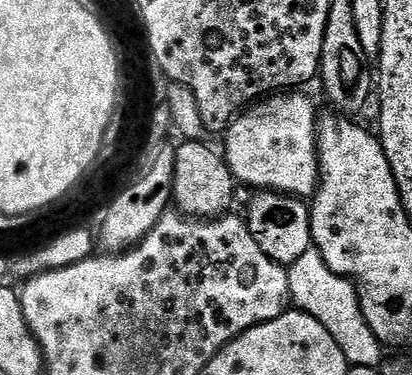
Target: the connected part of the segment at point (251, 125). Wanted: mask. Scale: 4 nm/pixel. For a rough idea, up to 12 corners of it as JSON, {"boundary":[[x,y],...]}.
{"boundary":[[276,92],[231,121],[222,155],[251,190],[314,197],[315,104]]}

